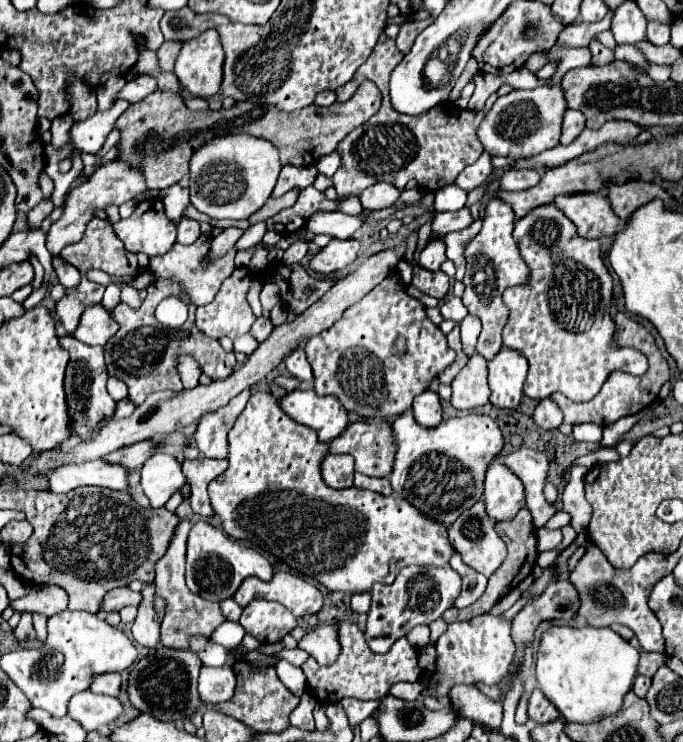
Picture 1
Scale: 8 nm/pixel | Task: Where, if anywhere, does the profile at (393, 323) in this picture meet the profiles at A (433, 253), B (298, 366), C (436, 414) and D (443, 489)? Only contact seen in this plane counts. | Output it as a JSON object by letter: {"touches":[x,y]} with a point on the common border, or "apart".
{"A":"apart","B":{"touches":[310,366]},"C":{"touches":[417,395]},"D":{"touches":[402,413]}}

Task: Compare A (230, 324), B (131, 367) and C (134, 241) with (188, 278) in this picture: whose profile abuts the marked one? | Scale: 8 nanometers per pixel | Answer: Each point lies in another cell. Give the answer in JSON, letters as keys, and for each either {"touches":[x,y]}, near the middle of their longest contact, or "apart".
{"A":{"touches":[214,296]},"B":{"touches":[174,281]},"C":{"touches":[165,253]}}

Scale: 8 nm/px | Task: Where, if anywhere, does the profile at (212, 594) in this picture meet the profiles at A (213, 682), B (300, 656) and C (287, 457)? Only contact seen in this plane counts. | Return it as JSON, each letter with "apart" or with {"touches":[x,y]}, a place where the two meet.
{"A":"apart","B":"apart","C":{"touches":[266,559]}}

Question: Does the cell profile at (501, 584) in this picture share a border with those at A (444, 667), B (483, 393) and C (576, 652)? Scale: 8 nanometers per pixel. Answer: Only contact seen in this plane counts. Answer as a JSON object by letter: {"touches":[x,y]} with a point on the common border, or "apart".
{"A":{"touches":[468,619]},"B":"apart","C":"apart"}

